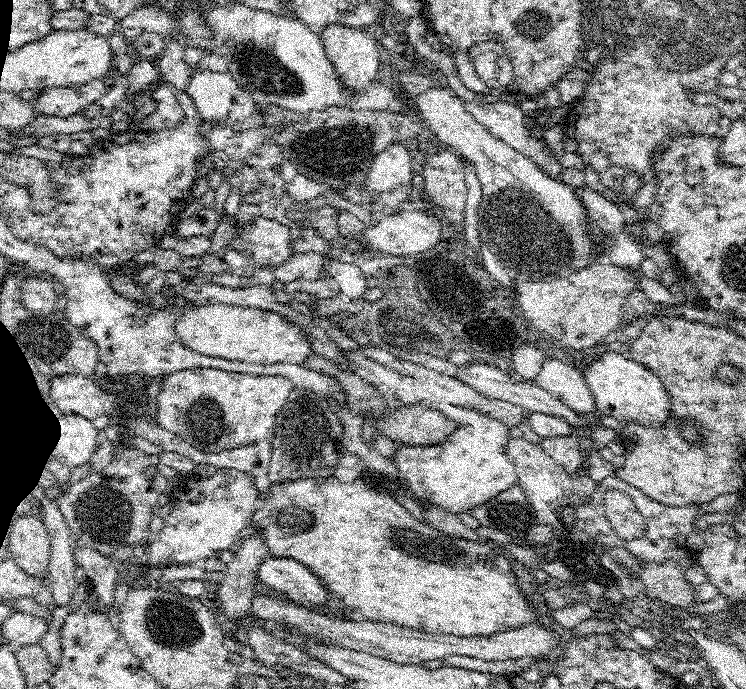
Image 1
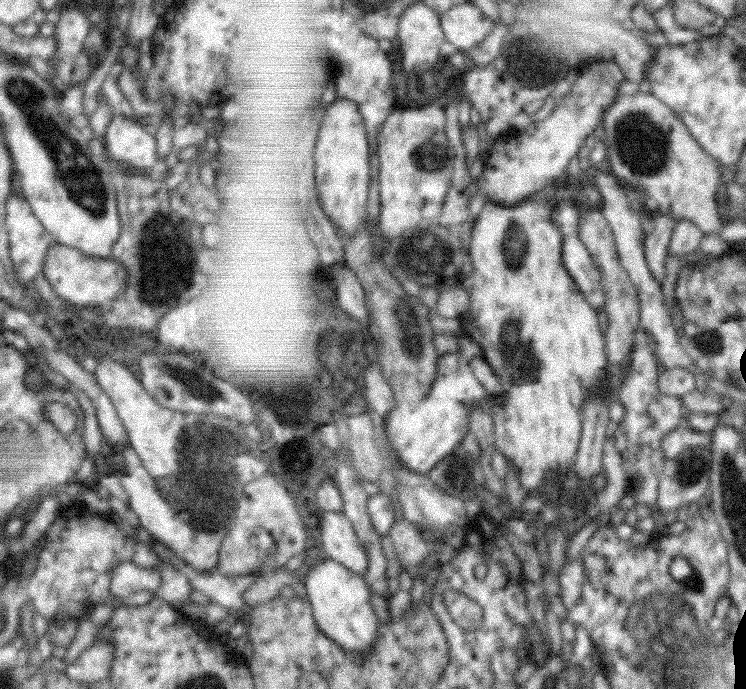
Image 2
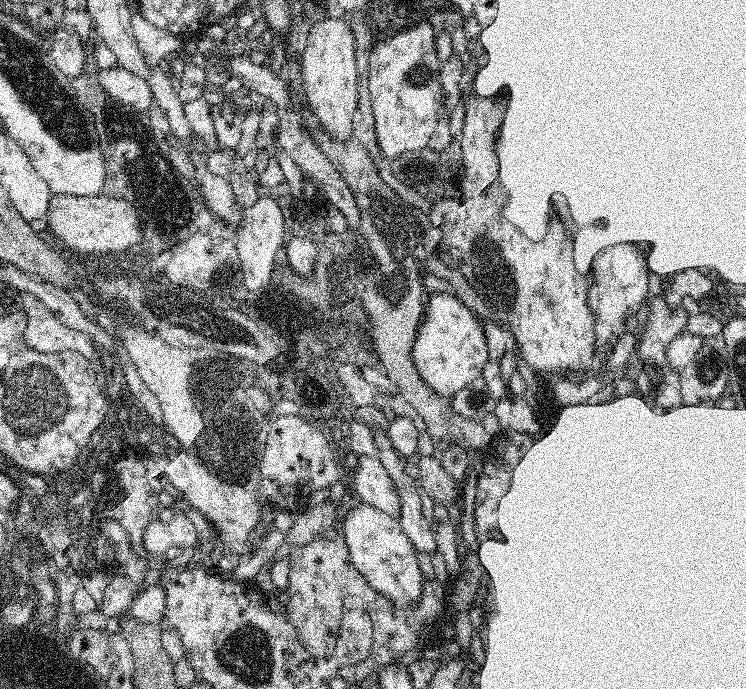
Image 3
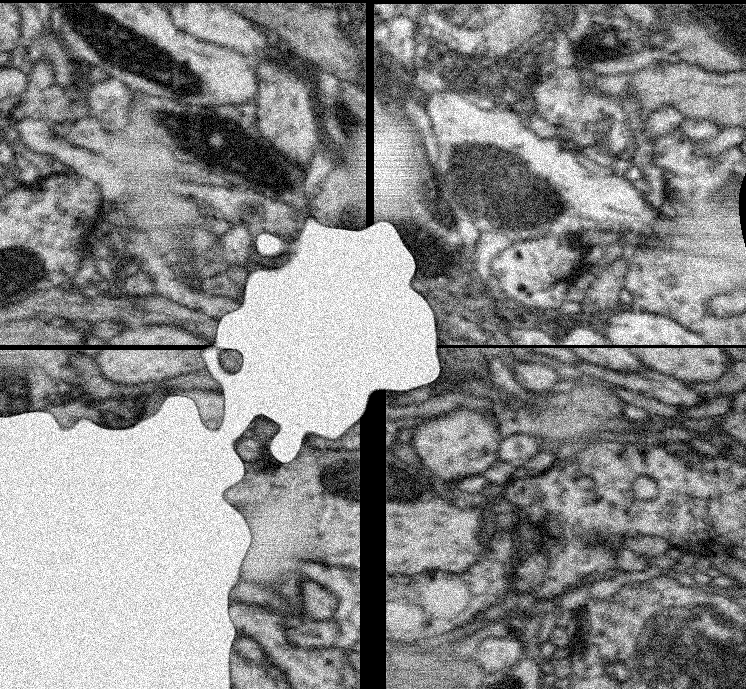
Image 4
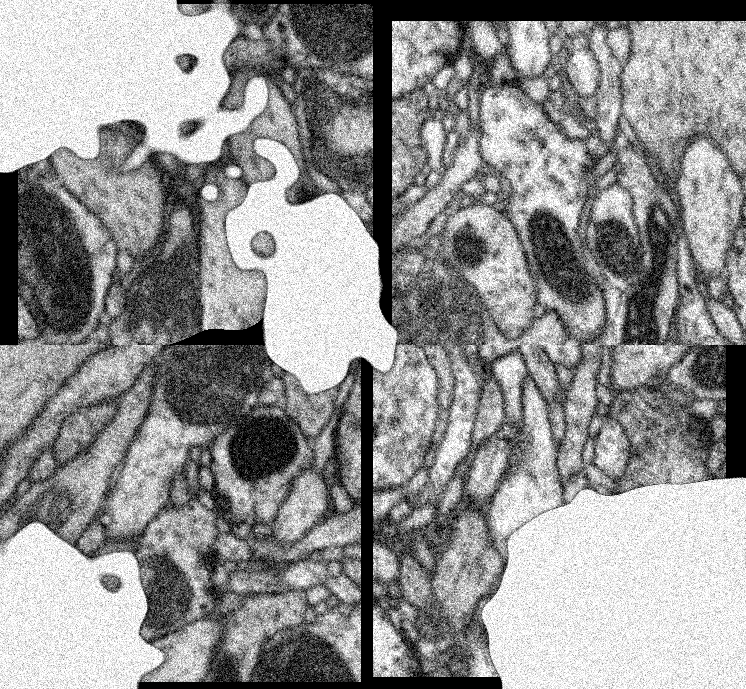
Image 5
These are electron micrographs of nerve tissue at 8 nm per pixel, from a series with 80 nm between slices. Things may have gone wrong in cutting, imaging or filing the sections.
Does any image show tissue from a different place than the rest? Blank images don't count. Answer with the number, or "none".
5

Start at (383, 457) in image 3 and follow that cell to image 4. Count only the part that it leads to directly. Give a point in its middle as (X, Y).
(650, 383)

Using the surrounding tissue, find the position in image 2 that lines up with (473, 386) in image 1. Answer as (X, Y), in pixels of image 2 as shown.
(351, 442)

